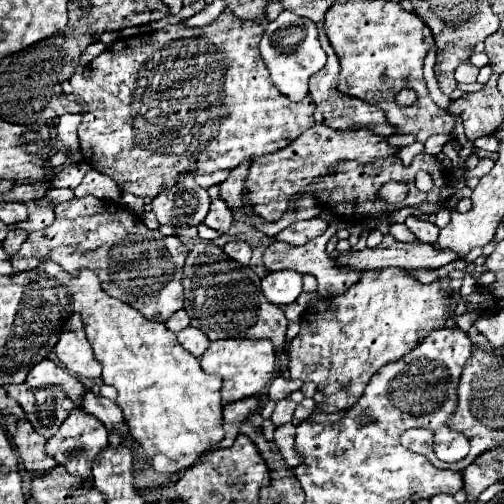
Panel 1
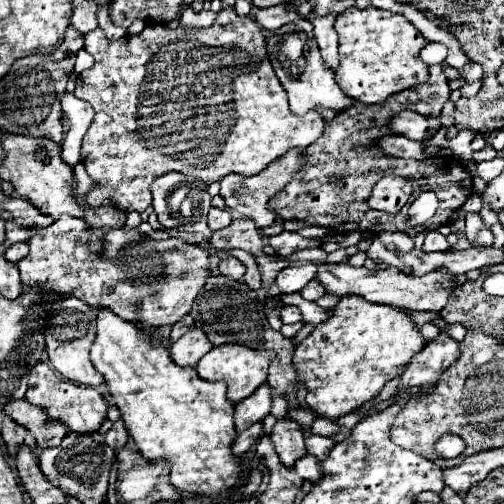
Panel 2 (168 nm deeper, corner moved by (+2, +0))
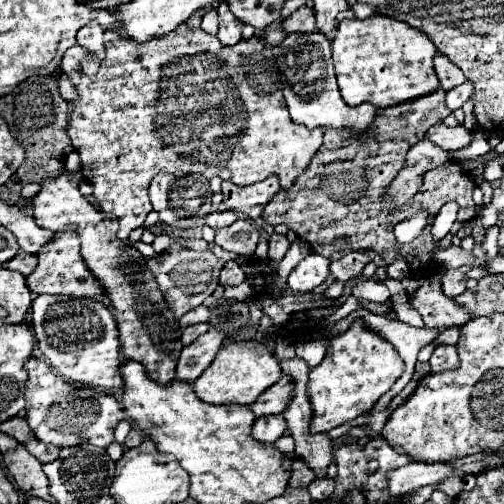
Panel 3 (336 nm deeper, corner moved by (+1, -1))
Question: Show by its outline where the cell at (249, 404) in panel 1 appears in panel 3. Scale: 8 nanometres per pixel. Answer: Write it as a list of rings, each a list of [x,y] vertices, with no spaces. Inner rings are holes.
[[[283,375],[273,387],[269,387],[269,389],[251,405],[251,411],[253,411],[257,417],[283,413],[283,411],[287,409],[287,403],[291,401],[293,389],[295,389],[293,379],[289,379],[289,375]]]

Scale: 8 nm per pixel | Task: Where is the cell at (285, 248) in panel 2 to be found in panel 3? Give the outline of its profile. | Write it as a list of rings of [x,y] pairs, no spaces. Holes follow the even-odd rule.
[[[273,233],[273,235],[269,237],[269,259],[271,259],[271,261],[281,261],[283,255],[287,253],[289,245],[291,245],[291,243],[289,243],[289,239],[287,239],[285,235]]]

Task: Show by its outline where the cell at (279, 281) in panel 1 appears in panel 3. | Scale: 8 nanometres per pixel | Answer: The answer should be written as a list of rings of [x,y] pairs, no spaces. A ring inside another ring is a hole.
[[[309,253],[289,275],[287,285],[293,291],[313,291],[329,277],[329,259],[319,253]]]

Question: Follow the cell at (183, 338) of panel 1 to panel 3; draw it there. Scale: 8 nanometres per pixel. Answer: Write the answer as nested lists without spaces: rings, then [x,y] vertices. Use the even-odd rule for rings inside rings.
[[[211,329],[197,341],[187,345],[177,361],[177,381],[193,383],[211,365],[211,361],[223,347],[223,341],[225,341],[223,331]]]

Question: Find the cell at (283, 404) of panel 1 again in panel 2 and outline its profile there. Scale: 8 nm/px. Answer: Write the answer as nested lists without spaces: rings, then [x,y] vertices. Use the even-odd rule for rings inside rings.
[[[284,416],[282,420],[274,424],[270,438],[280,456],[280,462],[286,466],[294,466],[294,462],[306,454],[304,436],[300,432],[300,426],[294,424],[290,416]]]

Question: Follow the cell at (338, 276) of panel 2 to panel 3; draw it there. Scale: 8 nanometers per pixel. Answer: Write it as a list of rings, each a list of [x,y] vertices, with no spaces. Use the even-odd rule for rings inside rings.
[[[431,279],[425,281],[425,285],[413,297],[409,297],[409,303],[419,311],[425,329],[437,329],[439,333],[451,327],[461,329],[463,323],[473,317],[469,311],[463,311],[463,307],[459,307],[451,297],[447,297],[441,291],[441,285]]]

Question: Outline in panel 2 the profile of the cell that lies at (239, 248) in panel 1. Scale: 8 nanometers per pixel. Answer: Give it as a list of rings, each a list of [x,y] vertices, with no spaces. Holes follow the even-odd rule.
[[[228,256],[228,258],[222,258],[222,260],[220,260],[220,274],[230,276],[230,278],[234,278],[234,280],[242,280],[244,272],[246,272],[246,266],[244,266],[238,258]]]

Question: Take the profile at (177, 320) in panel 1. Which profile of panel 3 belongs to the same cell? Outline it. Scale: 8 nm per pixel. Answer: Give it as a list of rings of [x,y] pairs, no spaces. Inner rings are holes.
[[[197,323],[197,325],[189,325],[185,331],[183,331],[183,337],[181,337],[181,341],[185,343],[185,345],[189,345],[189,343],[193,343],[199,335],[203,335],[203,333],[207,333],[211,327],[209,327],[209,323]]]

